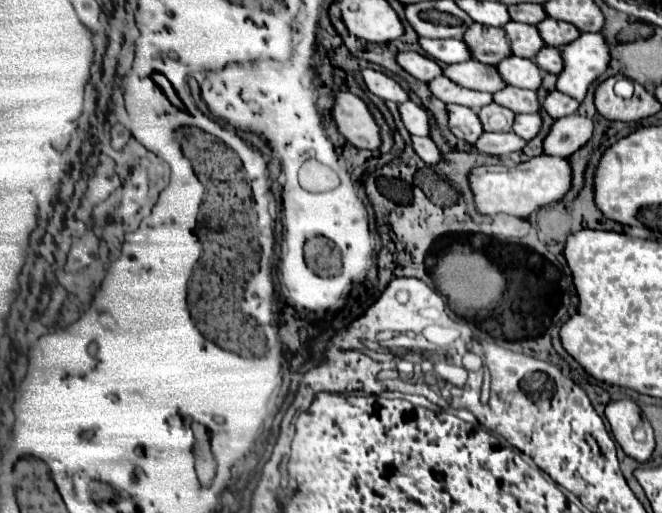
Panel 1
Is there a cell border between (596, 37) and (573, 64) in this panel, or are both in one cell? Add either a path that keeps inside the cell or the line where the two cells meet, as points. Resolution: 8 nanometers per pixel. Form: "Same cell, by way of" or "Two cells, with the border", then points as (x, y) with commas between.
Same cell, by way of (583, 51)

